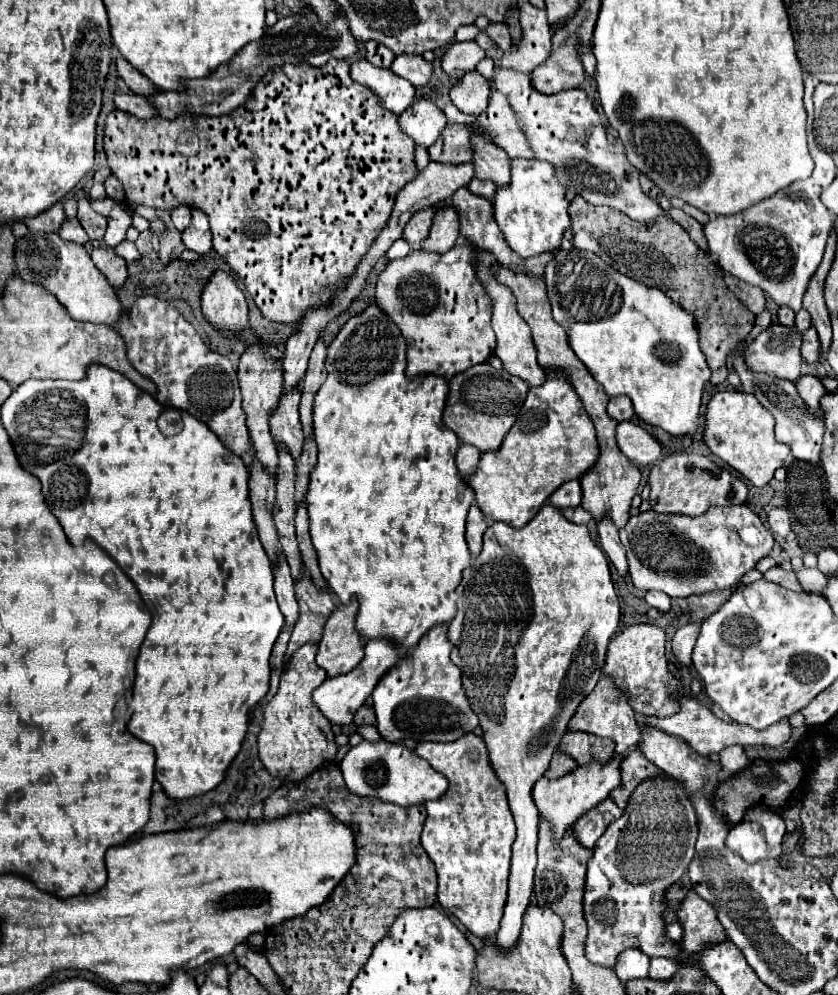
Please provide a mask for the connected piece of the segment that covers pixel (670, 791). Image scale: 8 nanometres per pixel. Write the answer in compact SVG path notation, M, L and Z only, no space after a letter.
M656 776L644 780L630 796L624 814L610 824L606 834L594 846L594 856L588 860L586 894L584 894L584 916L588 922L586 956L598 964L614 970L616 958L626 948L638 948L646 956L664 956L678 960L680 942L666 938L664 930L664 910L666 910L666 890L682 878L694 856L694 844L698 836L698 818L690 796L684 790L682 780L670 776Z

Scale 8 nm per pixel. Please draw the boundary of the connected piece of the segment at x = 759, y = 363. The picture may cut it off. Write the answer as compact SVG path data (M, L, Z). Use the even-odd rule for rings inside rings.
M770 324L746 348L744 360L752 372L764 372L776 378L796 382L800 378L802 334L782 324Z

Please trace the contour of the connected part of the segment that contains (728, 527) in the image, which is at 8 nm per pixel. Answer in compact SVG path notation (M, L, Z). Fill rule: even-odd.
M748 504L714 506L698 518L648 510L626 522L620 530L620 542L626 548L632 584L644 592L662 590L670 598L686 598L692 594L738 586L740 578L774 546L772 534ZM654 554L658 558L656 566Z

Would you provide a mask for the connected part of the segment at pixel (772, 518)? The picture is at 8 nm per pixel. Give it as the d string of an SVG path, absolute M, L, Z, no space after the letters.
M772 508L768 512L768 526L774 534L786 536L790 532L790 516L788 516L786 508Z

